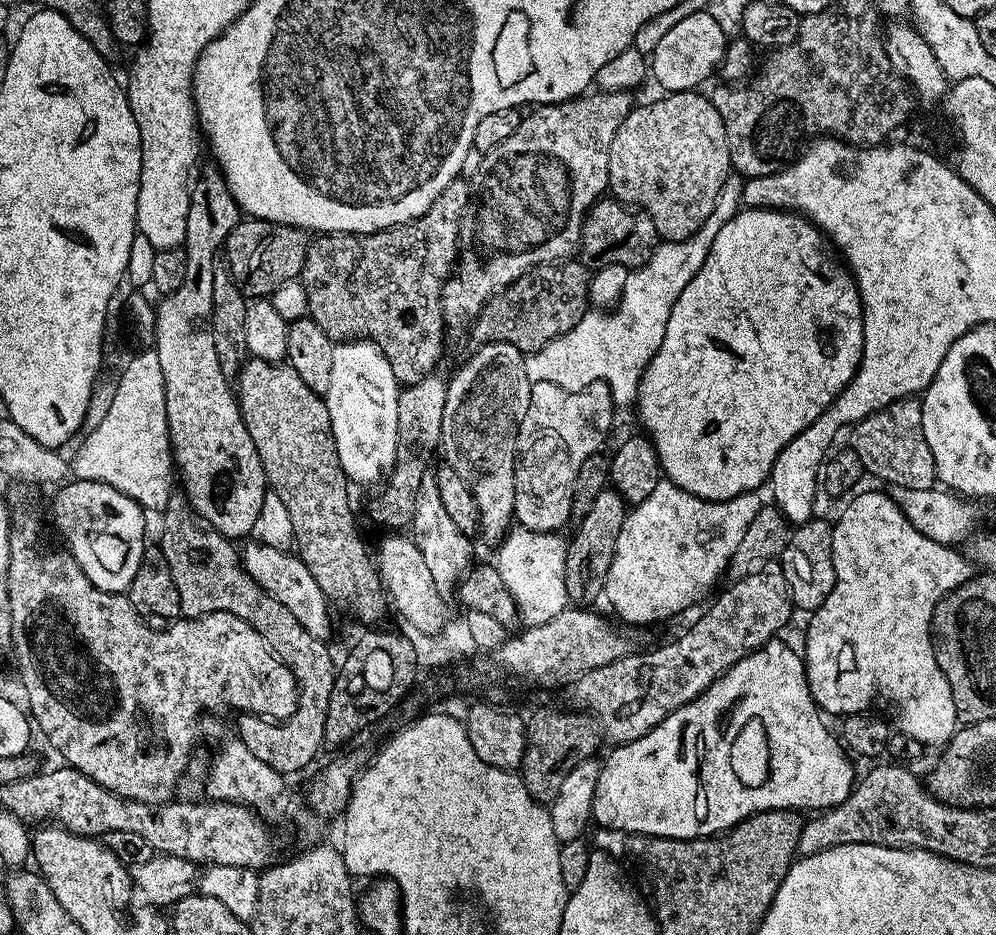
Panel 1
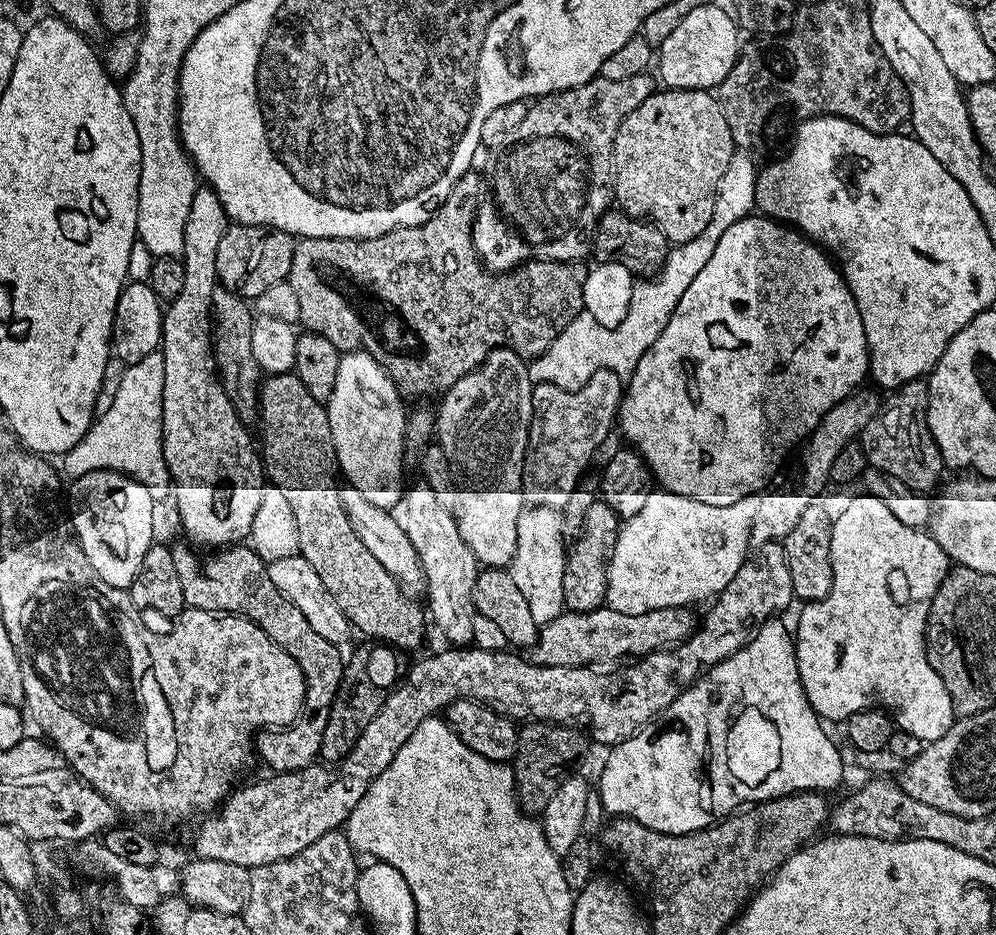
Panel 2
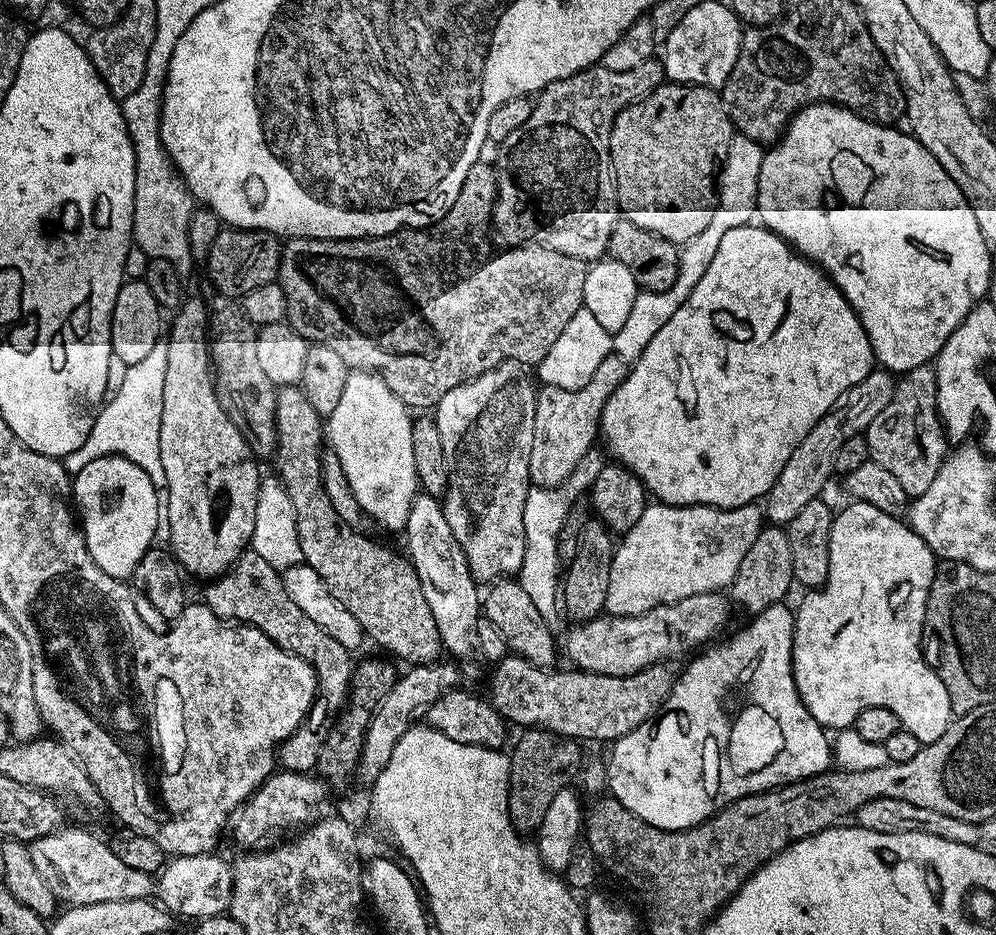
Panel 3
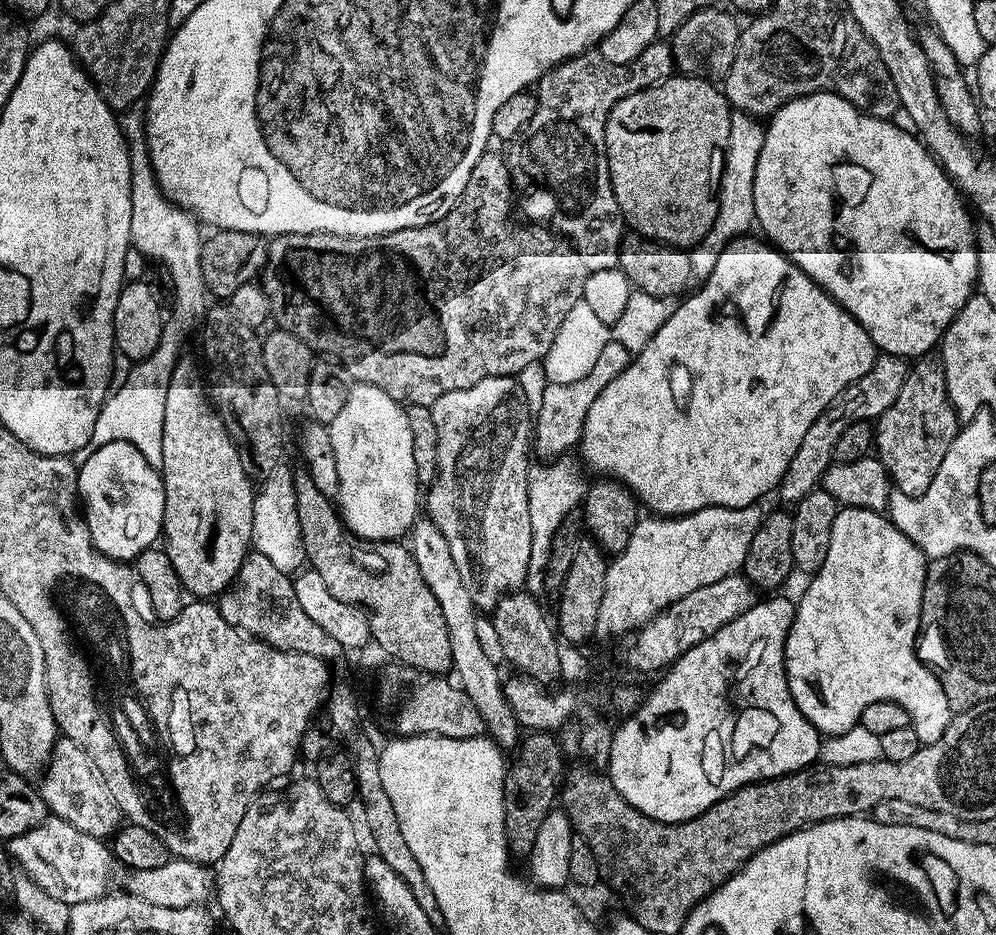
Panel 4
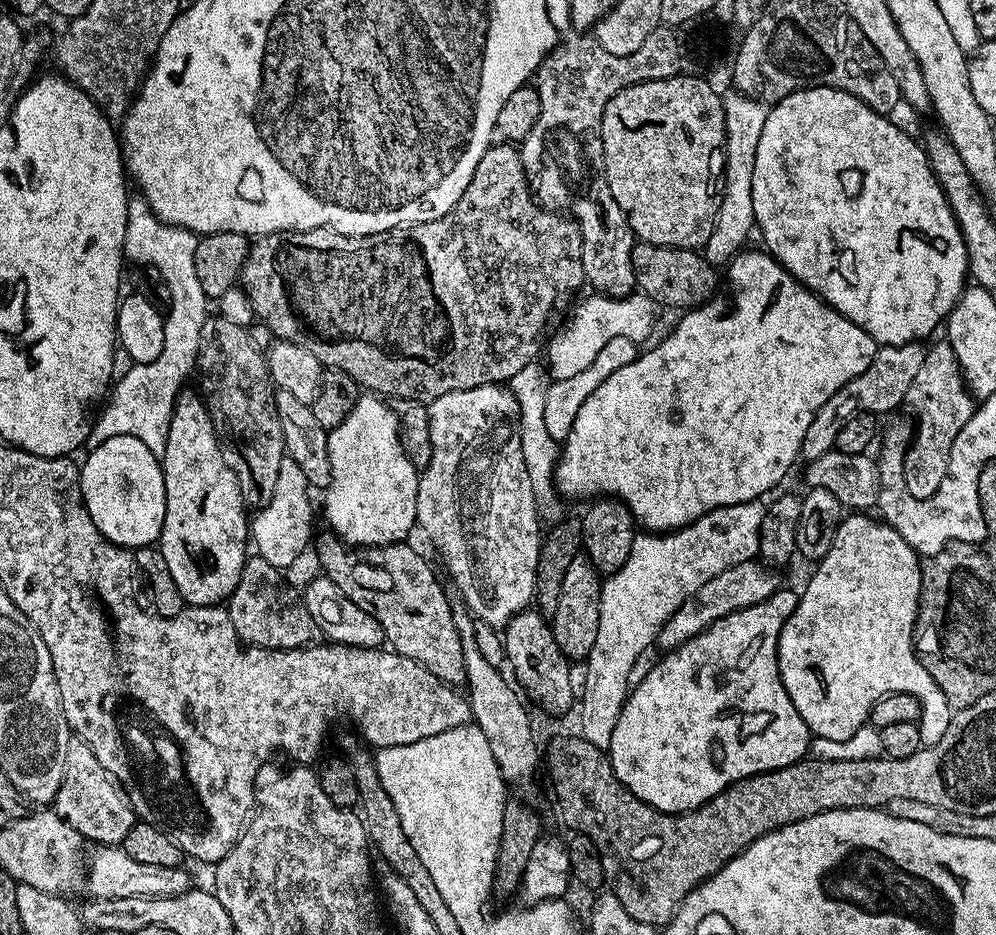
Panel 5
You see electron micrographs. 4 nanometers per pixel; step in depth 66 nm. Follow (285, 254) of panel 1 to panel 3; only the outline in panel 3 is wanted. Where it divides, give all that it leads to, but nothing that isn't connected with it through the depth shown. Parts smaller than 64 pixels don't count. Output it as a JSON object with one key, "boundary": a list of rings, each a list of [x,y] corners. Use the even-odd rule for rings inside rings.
{"boundary":[[[225,227],[218,238],[214,238],[206,257],[208,276],[215,291],[222,296],[243,298],[250,290],[273,283],[280,275],[281,247],[281,241],[271,232]]]}

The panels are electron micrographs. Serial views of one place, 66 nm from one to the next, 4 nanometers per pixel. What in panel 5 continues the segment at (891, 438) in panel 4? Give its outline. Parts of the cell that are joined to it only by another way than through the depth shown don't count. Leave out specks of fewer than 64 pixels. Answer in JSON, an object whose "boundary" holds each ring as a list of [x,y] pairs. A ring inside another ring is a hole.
{"boundary":[[[946,342],[934,345],[925,355],[924,367],[914,374],[914,382],[910,382],[906,404],[912,407],[914,417],[912,444],[908,447],[904,467],[906,490],[910,490],[914,498],[930,498],[938,486],[942,486],[942,478],[946,478],[954,438],[962,434],[962,426],[970,422],[974,411],[974,397],[965,385],[952,347]]]}

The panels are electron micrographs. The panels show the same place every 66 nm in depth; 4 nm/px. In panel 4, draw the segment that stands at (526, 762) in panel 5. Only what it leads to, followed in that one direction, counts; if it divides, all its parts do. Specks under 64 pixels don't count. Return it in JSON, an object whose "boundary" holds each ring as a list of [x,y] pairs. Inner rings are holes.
{"boundary":[[[427,518],[417,519],[410,533],[410,551],[422,570],[422,578],[426,578],[426,586],[434,590],[434,598],[438,598],[438,606],[442,606],[442,618],[446,618],[446,630],[450,634],[450,650],[452,651],[451,671],[456,672],[455,679],[464,693],[478,706],[478,714],[482,714],[487,735],[500,745],[501,749],[515,749],[522,740],[522,729],[516,721],[514,710],[510,710],[510,702],[506,702],[504,680],[500,676],[501,669],[490,658],[486,658],[482,645],[478,643],[478,609],[470,598],[470,590],[466,590],[466,582],[462,582],[462,574],[458,574],[458,565],[450,554],[450,542]]]}

